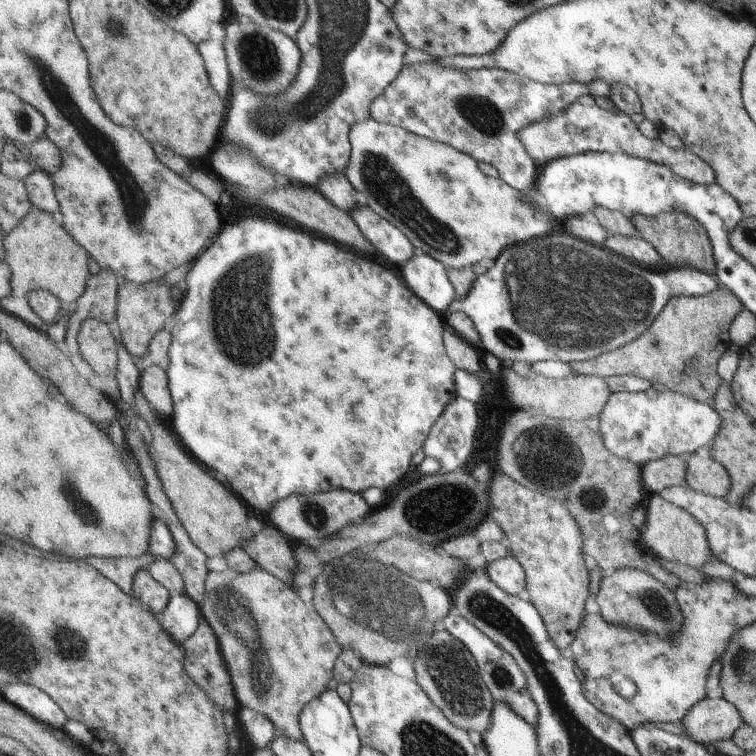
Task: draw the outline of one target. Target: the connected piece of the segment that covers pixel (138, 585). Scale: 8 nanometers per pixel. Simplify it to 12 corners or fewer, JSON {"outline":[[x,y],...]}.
{"outline":[[149,570],[135,578],[135,596],[161,616],[172,593]]}

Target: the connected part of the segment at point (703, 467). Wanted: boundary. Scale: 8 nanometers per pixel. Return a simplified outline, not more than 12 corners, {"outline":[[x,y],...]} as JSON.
{"outline":[[712,456],[688,460],[688,486],[726,498],[729,472]]}

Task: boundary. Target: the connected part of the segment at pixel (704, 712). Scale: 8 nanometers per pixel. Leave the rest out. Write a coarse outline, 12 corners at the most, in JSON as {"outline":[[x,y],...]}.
{"outline":[[724,697],[705,698],[682,722],[706,745],[732,738],[742,723]]}

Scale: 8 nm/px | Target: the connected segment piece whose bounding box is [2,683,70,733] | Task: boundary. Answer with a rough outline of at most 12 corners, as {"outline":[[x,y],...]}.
{"outline":[[5,683],[2,695],[65,733],[67,712],[40,687]]}

